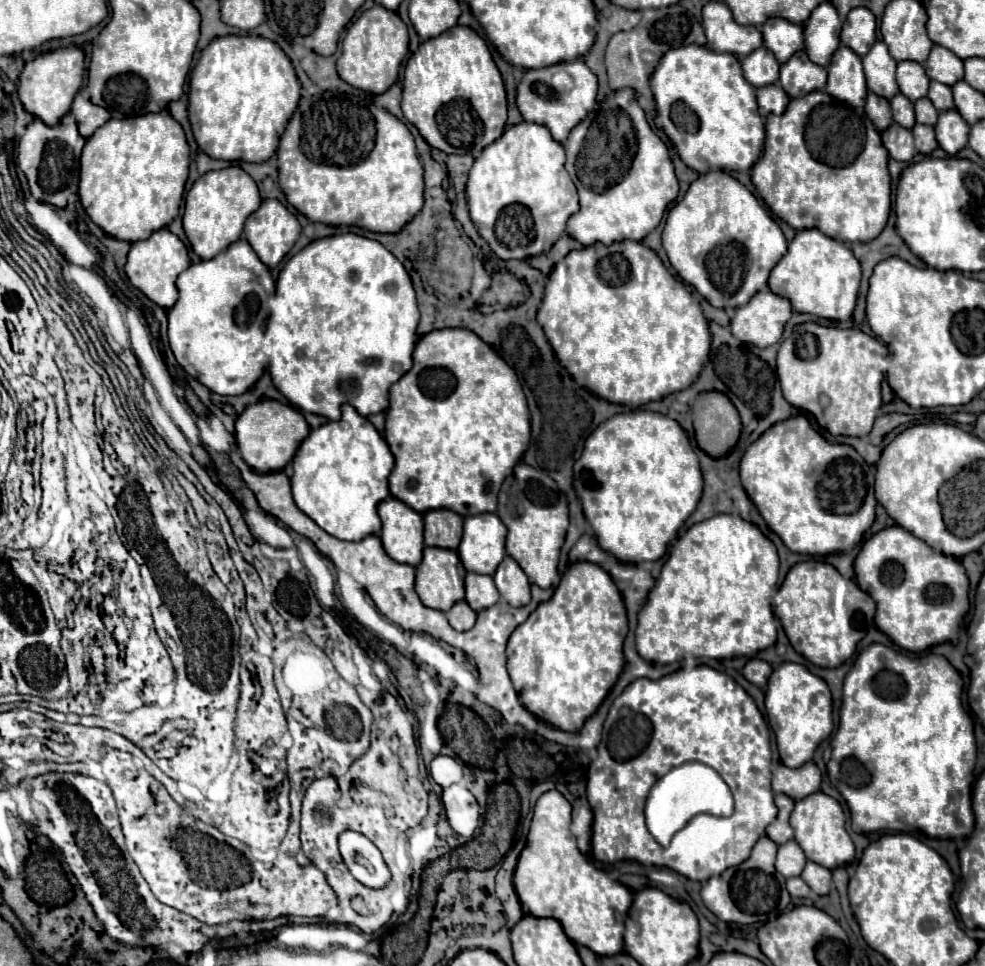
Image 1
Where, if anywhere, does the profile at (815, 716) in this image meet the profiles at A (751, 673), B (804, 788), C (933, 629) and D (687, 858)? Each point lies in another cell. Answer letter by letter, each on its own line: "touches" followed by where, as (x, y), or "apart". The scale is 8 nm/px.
A: touches (768, 679)
B: touches (794, 767)
C: apart
D: touches (767, 724)

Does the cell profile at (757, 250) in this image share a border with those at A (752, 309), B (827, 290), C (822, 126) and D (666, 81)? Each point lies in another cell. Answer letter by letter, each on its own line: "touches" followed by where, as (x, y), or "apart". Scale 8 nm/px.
A: touches (750, 297)
B: touches (775, 265)
C: touches (764, 205)
D: touches (715, 169)

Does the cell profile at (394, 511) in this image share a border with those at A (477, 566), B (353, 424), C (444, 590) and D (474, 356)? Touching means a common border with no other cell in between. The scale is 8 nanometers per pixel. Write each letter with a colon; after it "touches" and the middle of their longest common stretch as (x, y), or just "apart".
A: apart
B: touches (378, 515)
C: touches (422, 557)
D: touches (406, 504)

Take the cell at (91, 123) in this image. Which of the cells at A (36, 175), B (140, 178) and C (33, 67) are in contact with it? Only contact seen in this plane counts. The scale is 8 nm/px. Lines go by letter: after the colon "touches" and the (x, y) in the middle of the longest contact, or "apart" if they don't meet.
A: touches (77, 126)
B: touches (98, 127)
C: touches (73, 100)

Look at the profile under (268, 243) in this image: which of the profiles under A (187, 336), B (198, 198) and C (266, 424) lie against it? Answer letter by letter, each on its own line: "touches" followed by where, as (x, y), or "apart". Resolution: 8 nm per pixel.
A: touches (255, 252)
B: touches (247, 217)
C: apart

